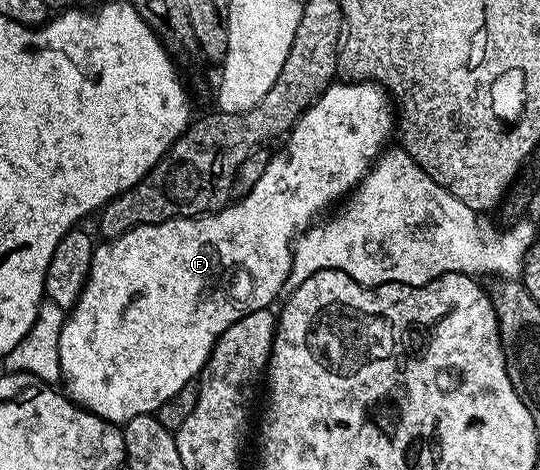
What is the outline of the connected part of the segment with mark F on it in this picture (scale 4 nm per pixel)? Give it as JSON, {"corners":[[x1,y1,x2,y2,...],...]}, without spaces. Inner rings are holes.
{"corners":[[340,80,338,83,328,85,315,98,315,102,295,121,282,142,282,144,284,143,283,149,270,154,265,167,265,175,261,175,261,179,257,179,257,183,248,193,244,193,238,198,239,202,236,200,234,203,228,203,217,212,204,213,202,217,177,216,170,217,167,221,156,225,135,225,123,232,120,237,112,237,96,244,87,283,77,303,64,316,61,327,61,343,59,344,61,371,59,375,62,388,67,396,82,409,87,409,93,415,120,427,126,425,129,419,137,419,137,415,158,414,161,403,165,403,165,399,177,395,177,391,181,391,181,387,192,384,198,378,203,371,204,363,207,362,207,357,211,354,211,349,229,326,253,311,261,311,274,306,274,301,280,300,283,284,289,275,293,242,297,235,304,232,318,218,315,217,318,213,329,208,334,201,340,202,351,190,354,190,355,186,367,176,371,166,379,160,388,144,386,141,390,137,393,137,393,101,387,90,382,85,370,81]]}

